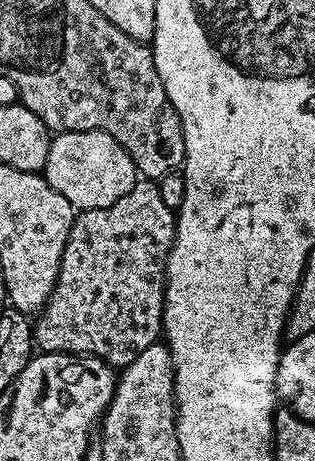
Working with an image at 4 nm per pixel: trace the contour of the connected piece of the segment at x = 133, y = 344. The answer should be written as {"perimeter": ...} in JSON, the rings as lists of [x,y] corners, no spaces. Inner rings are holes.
{"perimeter":[[[144,177],[138,178],[137,183],[131,189],[131,193],[123,193],[115,205],[107,205],[107,209],[91,209],[90,211],[77,211],[73,217],[71,233],[65,242],[63,257],[59,265],[57,283],[53,286],[53,292],[49,300],[41,308],[33,323],[33,342],[42,352],[63,351],[67,355],[94,355],[114,369],[123,369],[147,349],[147,345],[158,342],[162,338],[163,328],[161,314],[165,308],[165,262],[169,251],[173,247],[173,238],[177,232],[177,216],[175,211],[167,207],[166,202],[160,197],[160,189],[154,180]]]}

